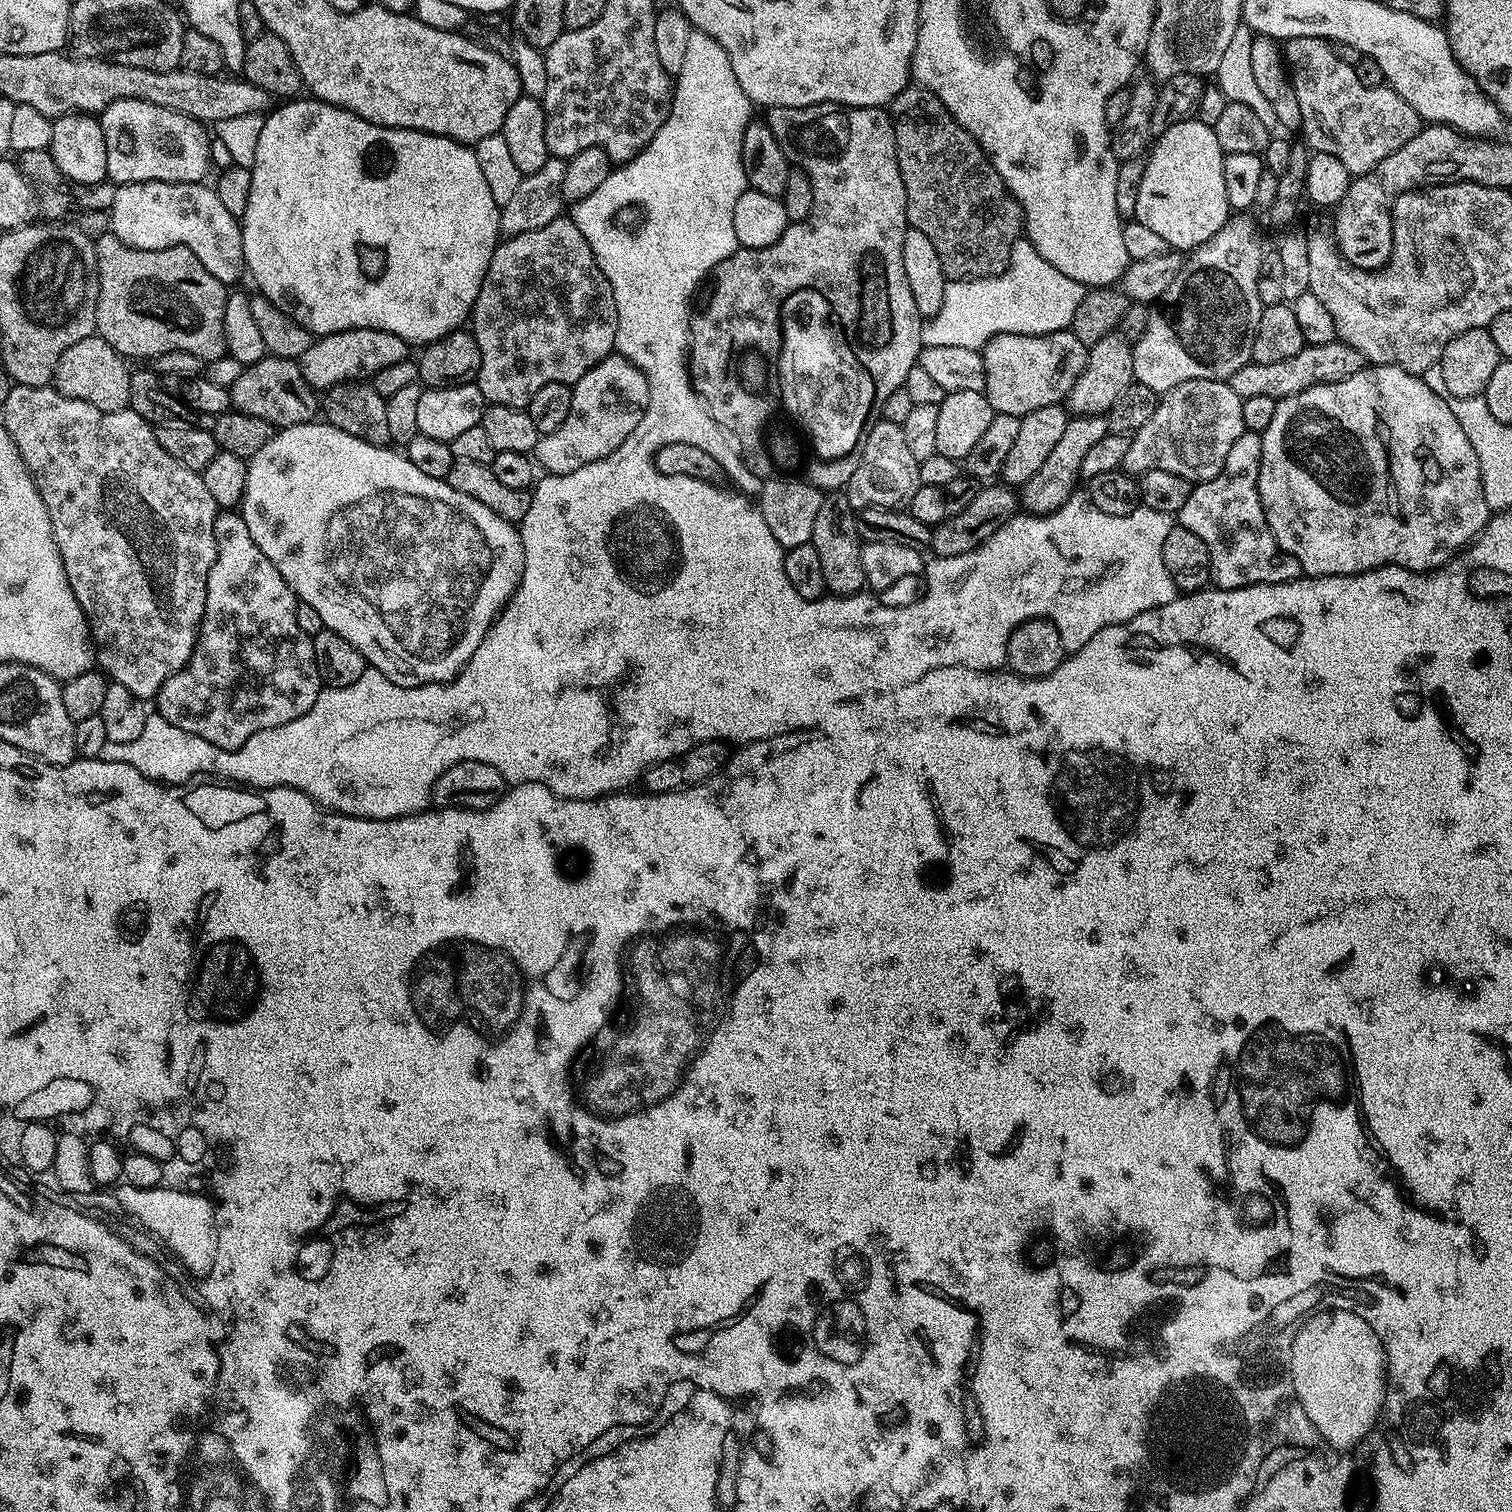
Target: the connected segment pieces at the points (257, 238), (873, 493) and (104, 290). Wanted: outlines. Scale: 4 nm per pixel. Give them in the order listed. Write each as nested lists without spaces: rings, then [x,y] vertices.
[[[289,99],[281,103],[284,104],[281,108],[273,107],[264,116],[251,167],[250,202],[246,202],[246,214],[242,217],[242,246],[247,275],[252,275],[253,282],[260,287],[257,288],[259,295],[282,310],[282,314],[294,318],[294,322],[301,324],[316,338],[342,330],[369,328],[398,334],[398,338],[410,346],[427,346],[446,334],[463,329],[469,323],[478,290],[482,290],[482,278],[486,278],[486,270],[490,270],[490,258],[494,258],[494,250],[502,239],[501,205],[496,204],[490,194],[475,151],[469,145],[459,144],[445,136],[371,124],[358,114],[328,104],[325,100],[300,99]]]
[[[886,419],[876,421],[866,434],[858,466],[846,485],[846,495],[853,510],[865,508],[900,508],[920,488],[920,461],[910,454],[899,424]]]
[[[110,230],[95,237],[96,261],[100,275],[100,297],[96,307],[96,332],[118,354],[135,362],[152,362],[170,351],[185,351],[211,362],[226,355],[222,318],[226,314],[229,289],[186,246],[170,246],[166,250],[138,250],[126,246]]]

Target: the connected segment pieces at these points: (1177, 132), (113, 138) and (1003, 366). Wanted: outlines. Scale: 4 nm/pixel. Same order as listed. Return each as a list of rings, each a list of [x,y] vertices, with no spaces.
[[[1197,118],[1170,126],[1166,134],[1155,137],[1147,153],[1146,174],[1142,174],[1142,186],[1138,186],[1135,220],[1142,222],[1146,230],[1156,231],[1169,249],[1187,254],[1203,246],[1230,219],[1222,179],[1225,155],[1222,146],[1218,146],[1215,127],[1204,125]]]
[[[138,98],[110,102],[98,116],[106,134],[106,170],[113,185],[170,182],[199,184],[213,167],[210,132],[201,121]]]
[[[1070,330],[1051,332],[1050,334],[998,334],[990,338],[982,349],[984,365],[986,366],[986,386],[984,395],[987,396],[993,413],[1025,416],[1030,410],[1042,410],[1042,406],[1060,404],[1067,401],[1070,390],[1078,376],[1086,366],[1089,345],[1078,342],[1078,338]]]

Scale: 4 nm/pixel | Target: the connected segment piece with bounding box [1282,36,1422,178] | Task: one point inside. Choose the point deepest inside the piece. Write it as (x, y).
(1360, 125)

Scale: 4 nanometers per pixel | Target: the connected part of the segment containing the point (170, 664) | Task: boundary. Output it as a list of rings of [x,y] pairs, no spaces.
[[[52,386],[13,387],[9,397],[2,403],[2,410],[4,410],[2,427],[10,434],[14,446],[18,446],[18,454],[22,454],[22,462],[26,462],[26,470],[34,478],[34,486],[38,494],[42,494],[46,514],[50,514],[54,542],[60,551],[62,566],[70,582],[70,590],[74,590],[74,598],[78,598],[78,606],[88,619],[88,634],[92,638],[94,660],[99,671],[103,672],[111,683],[126,686],[130,694],[139,696],[145,702],[151,701],[171,676],[177,676],[188,665],[196,640],[200,637],[204,607],[207,604],[208,575],[216,561],[216,517],[218,515],[214,497],[206,491],[203,475],[194,470],[186,470],[182,462],[174,462],[174,458],[170,458],[170,454],[166,454],[166,450],[158,446],[155,427],[146,423],[137,412],[131,410],[103,412],[98,410],[98,406],[90,406],[90,402],[78,402],[78,398],[66,398]]]

